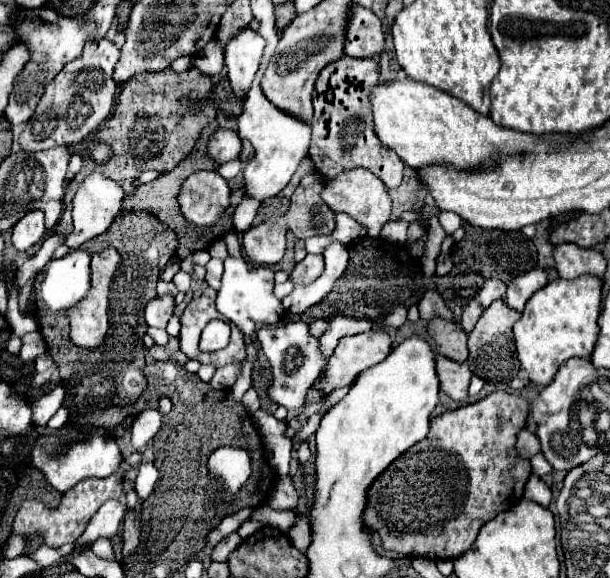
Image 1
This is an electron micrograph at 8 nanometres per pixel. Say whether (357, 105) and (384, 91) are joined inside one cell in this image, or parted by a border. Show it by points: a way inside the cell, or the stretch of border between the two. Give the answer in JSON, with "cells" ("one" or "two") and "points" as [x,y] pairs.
{"cells":"two","points":[[380,82],[373,89],[370,89],[369,92],[374,135],[377,136],[383,146],[393,150],[406,165]]}

